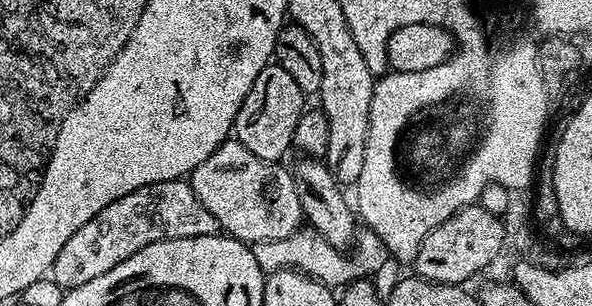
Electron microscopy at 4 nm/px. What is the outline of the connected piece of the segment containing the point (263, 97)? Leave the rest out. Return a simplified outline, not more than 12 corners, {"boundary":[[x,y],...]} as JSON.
{"boundary":[[270,63],[251,85],[233,135],[260,160],[292,148],[305,96]]}

